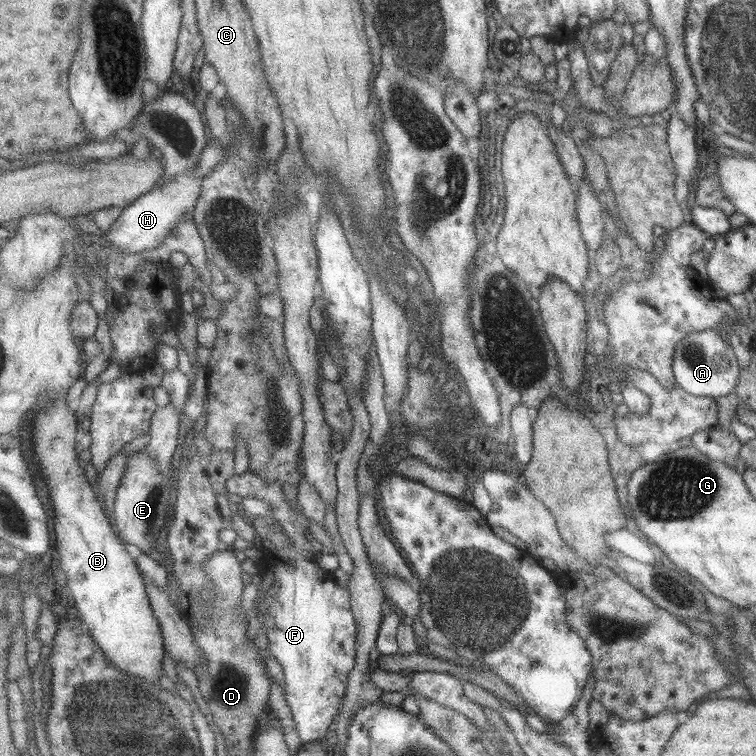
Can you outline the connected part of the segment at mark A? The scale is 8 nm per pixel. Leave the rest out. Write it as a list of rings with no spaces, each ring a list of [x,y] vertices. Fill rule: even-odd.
[[[716,330],[691,331],[682,336],[671,355],[674,384],[696,397],[717,398],[732,392],[738,379],[739,367],[727,340]]]

